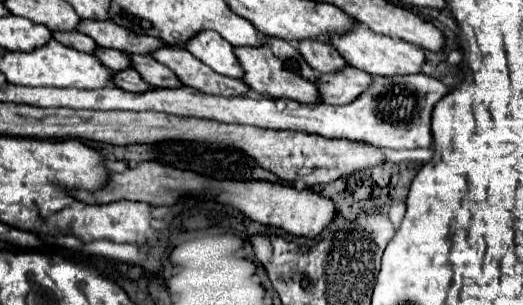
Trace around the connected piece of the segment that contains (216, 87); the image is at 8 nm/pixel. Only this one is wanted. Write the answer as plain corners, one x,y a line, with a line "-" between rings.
162,46
162,48
154,50
150,56
156,58
156,62
168,66
184,86
196,88
204,94
238,96
248,90
248,86
244,86
244,82
212,72
208,66
204,66
204,62
200,62
198,58
188,54
184,48

